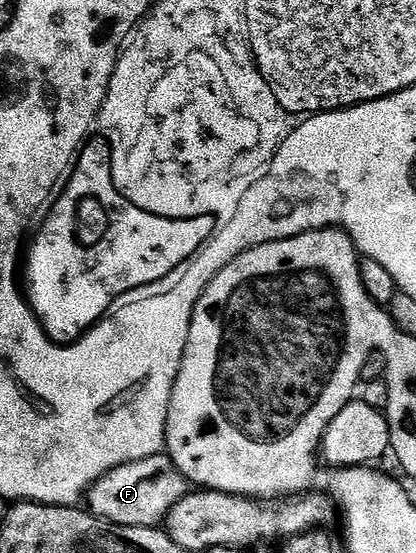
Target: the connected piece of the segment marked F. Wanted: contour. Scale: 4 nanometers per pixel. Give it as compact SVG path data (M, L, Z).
M161 453L112 468L95 480L84 502L89 513L106 522L121 526L157 527L165 523L168 512L187 492L186 477L178 471L172 459Z

